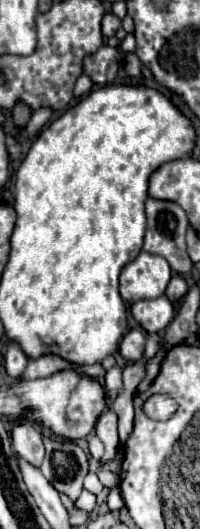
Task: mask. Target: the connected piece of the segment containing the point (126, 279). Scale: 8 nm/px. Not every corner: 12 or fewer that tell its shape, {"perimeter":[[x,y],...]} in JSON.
{"perimeter":[[141,252],[119,276],[125,302],[159,298],[171,280],[165,258]]}

